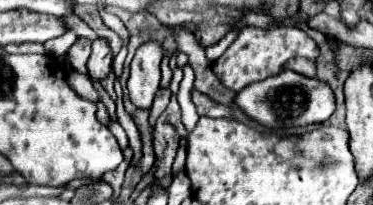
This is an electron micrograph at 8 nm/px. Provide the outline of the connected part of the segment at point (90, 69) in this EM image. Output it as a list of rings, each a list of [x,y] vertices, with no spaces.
[[[103,39],[95,41],[91,57],[87,61],[87,75],[93,81],[103,81],[111,71],[111,59],[113,59],[113,53],[111,53],[109,43]]]

